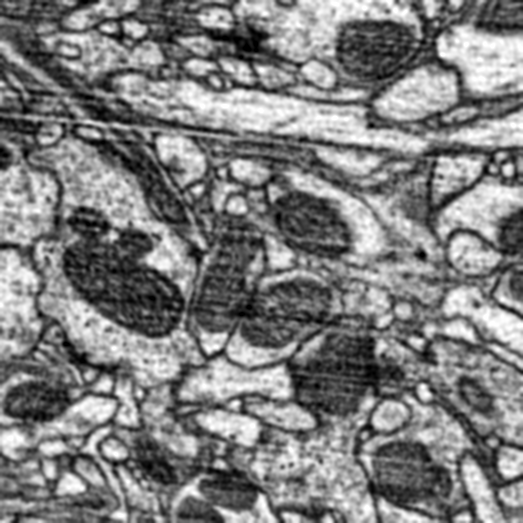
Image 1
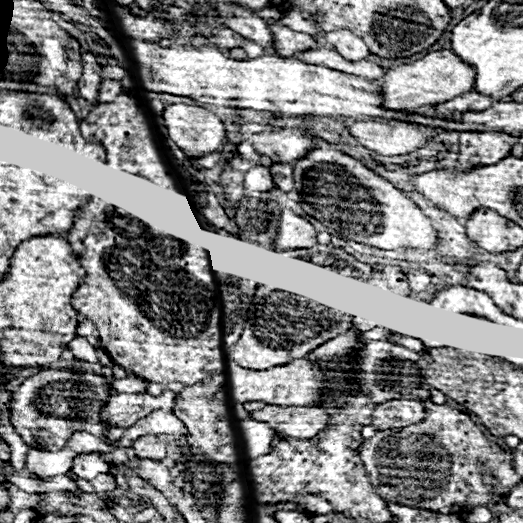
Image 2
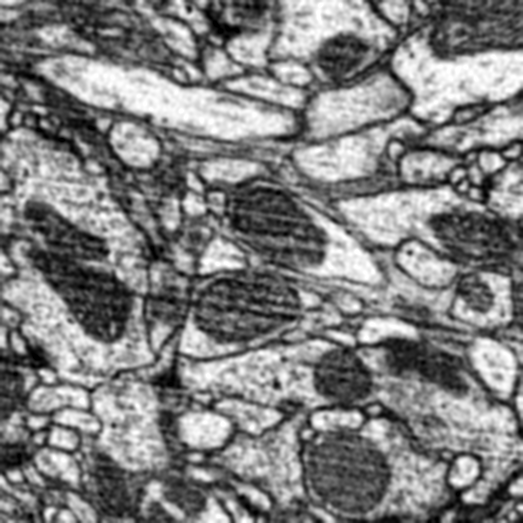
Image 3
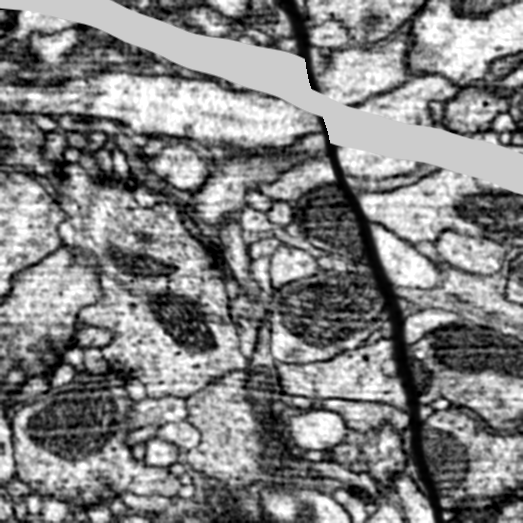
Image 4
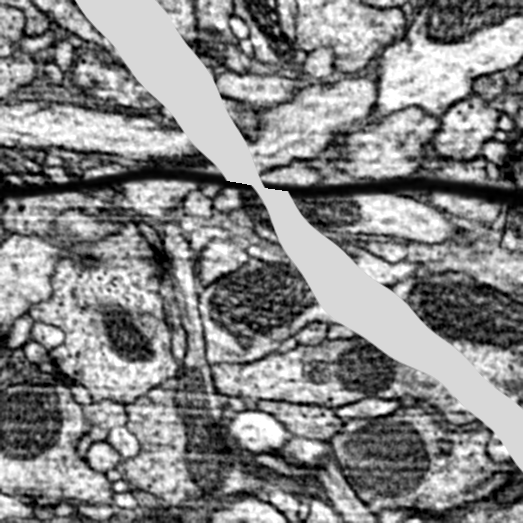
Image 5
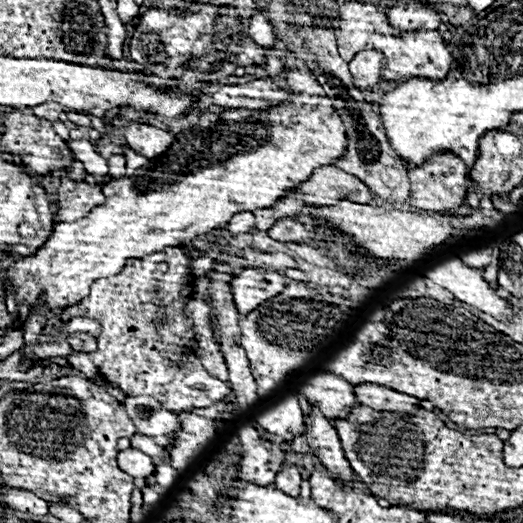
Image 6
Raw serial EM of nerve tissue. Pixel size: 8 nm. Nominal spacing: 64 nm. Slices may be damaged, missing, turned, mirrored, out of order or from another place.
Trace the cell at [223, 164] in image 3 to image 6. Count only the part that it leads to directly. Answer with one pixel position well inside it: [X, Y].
[329, 184]

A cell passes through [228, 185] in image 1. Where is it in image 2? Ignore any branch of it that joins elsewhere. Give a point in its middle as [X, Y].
[232, 179]

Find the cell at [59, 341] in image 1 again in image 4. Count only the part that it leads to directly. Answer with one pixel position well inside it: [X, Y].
[88, 338]

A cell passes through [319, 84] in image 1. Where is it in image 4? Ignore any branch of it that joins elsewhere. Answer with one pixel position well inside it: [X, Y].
[330, 37]

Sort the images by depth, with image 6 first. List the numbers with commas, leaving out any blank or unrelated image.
6, 5, 4, 3, 2, 1

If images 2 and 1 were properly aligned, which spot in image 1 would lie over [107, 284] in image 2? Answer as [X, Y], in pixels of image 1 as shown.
[74, 286]

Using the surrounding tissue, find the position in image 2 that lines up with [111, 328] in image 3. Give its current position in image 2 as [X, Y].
[190, 334]

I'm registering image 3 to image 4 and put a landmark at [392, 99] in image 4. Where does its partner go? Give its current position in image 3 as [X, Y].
[353, 139]

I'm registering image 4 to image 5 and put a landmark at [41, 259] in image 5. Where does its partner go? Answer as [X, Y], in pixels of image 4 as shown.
[98, 265]

